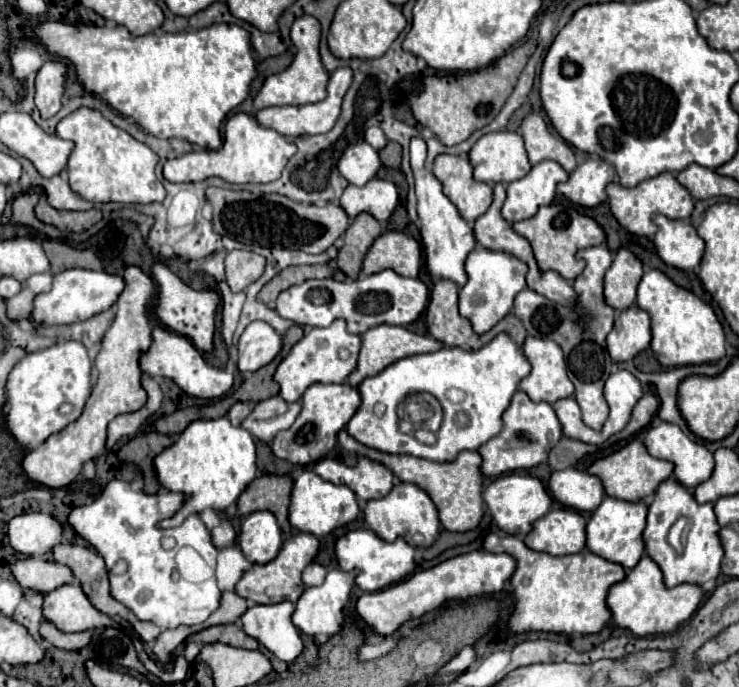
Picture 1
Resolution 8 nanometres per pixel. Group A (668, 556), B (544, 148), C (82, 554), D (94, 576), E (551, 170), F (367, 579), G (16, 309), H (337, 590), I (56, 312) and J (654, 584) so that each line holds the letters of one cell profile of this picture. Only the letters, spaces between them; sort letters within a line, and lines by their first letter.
A
B
C D
E
F
G
H
I
J

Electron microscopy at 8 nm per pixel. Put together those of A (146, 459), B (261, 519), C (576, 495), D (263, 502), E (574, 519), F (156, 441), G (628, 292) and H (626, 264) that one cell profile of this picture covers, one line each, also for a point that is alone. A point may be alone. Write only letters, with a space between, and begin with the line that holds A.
A F
B
C
D
E
G H

